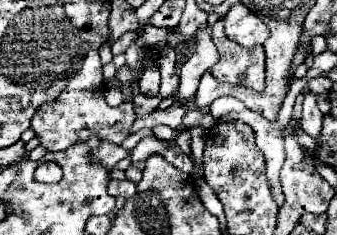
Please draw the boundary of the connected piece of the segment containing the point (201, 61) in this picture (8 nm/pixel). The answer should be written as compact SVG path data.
M208 23L204 27L198 27L196 47L194 47L192 55L180 65L180 81L182 83L176 93L176 99L182 105L192 103L192 97L196 95L196 87L198 87L202 73L218 61L218 47L214 47L214 43L210 41L210 35L208 35L210 29L212 29L212 25L208 25Z

